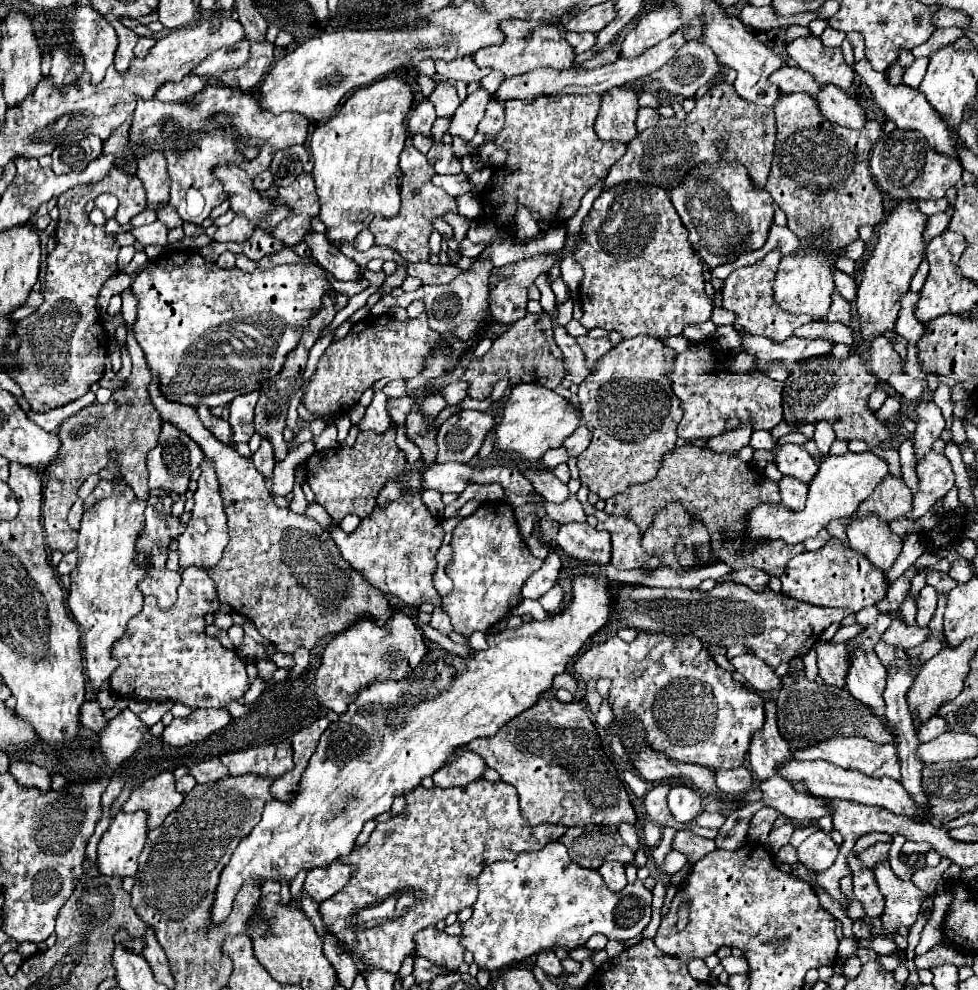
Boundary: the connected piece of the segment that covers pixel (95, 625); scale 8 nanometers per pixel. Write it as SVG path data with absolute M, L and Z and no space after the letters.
M113 481L115 493L109 499L99 501L87 509L81 519L79 541L77 541L77 567L71 571L71 589L67 605L73 619L81 627L85 647L85 669L91 689L97 693L101 683L107 681L117 669L113 659L113 645L127 633L127 623L143 607L143 595L139 581L145 577L145 569L133 563L135 541L143 531L143 511L147 501L139 501L125 481Z

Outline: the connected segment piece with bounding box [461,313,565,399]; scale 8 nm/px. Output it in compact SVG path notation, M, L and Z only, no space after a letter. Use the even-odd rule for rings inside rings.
M537 313L537 315L525 315L523 319L519 319L517 323L513 323L509 327L509 331L505 331L499 339L493 341L491 349L485 353L485 357L481 361L477 359L471 359L465 373L461 375L461 381L467 381L469 383L469 389L467 389L467 395L471 399L487 399L493 391L493 385L499 381L499 379L525 379L527 375L531 377L549 377L549 375L565 375L565 367L563 367L563 357L561 357L561 351L557 349L555 341L553 341L553 325L551 325L551 319L549 319L549 313Z

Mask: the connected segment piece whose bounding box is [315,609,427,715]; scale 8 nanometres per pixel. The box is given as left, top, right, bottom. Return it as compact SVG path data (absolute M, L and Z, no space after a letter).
M395 609L395 615L385 629L373 625L373 621L369 619L361 619L347 631L333 637L333 641L327 645L315 677L317 697L327 709L333 709L341 715L363 689L367 689L375 681L405 677L411 669L419 665L425 653L427 647L421 629L399 609Z

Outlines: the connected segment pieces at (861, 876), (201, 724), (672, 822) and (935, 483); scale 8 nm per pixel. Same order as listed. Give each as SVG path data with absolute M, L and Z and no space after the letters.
M853 853L847 855L847 865L853 873L853 893L855 893L855 897L863 903L869 917L881 917L881 913L885 909L885 897L881 895L871 869L861 867L861 861Z
M195 709L189 717L173 719L161 733L161 743L169 747L183 747L199 743L211 733L219 731L231 721L225 709Z
M659 783L659 785L653 785L645 799L643 799L643 805L647 809L647 815L653 823L657 823L659 827L673 827L676 831L688 830L694 835L698 835L707 839L715 839L718 834L718 829L701 828L697 825L695 820L688 823L677 822L673 815L669 813L669 807L667 807L667 797L669 793L669 785L667 783Z
M929 451L917 463L917 477L919 477L919 489L913 493L913 508L907 515L909 521L917 521L921 515L925 515L929 507L937 499L944 497L955 484L949 459L935 451Z

